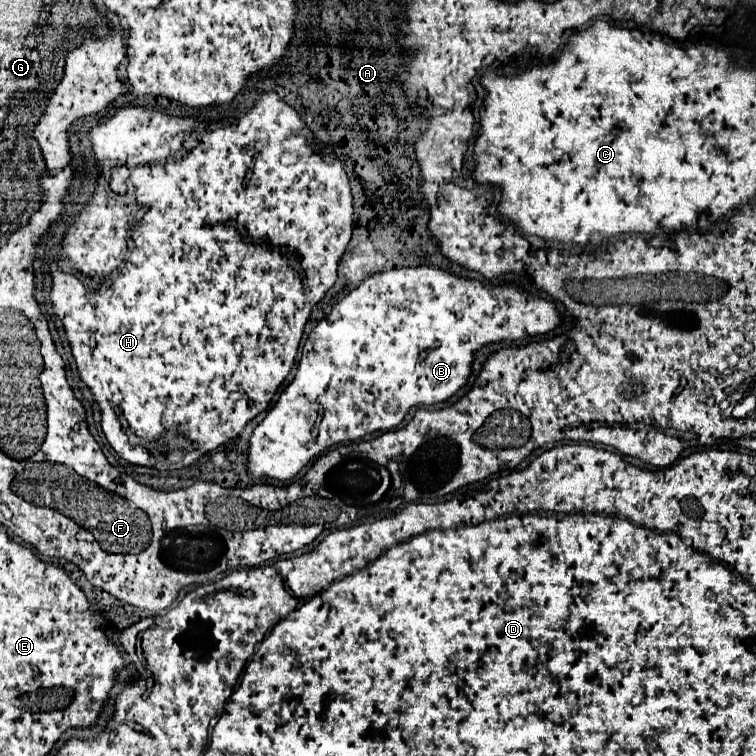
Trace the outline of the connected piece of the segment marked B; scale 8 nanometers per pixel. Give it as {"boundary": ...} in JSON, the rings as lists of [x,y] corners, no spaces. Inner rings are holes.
{"boundary":[[[424,265],[380,271],[340,299],[330,315],[310,331],[294,381],[252,431],[246,473],[254,479],[290,481],[308,461],[326,449],[378,431],[392,431],[412,407],[448,401],[468,383],[474,355],[484,345],[546,335],[560,325],[562,315],[556,305],[544,297],[526,293],[518,283],[484,285],[478,279]]]}

